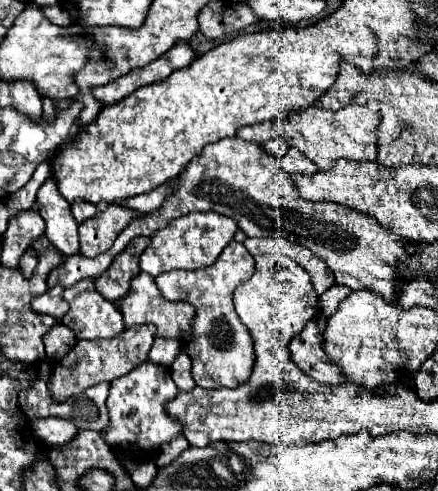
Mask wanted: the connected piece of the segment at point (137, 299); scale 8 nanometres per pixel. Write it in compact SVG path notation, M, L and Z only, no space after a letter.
M140 272L132 284L130 284L130 292L128 296L124 296L122 300L118 300L116 304L120 304L120 312L124 316L124 324L126 326L134 326L134 324L148 324L152 322L158 332L156 336L166 336L166 338L174 338L178 340L182 346L188 346L188 342L192 340L192 324L196 318L196 310L192 304L188 302L168 302L160 290L154 284L154 278L146 272Z

